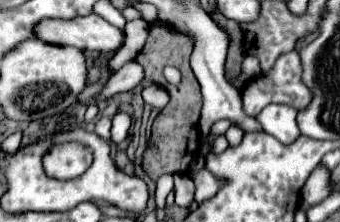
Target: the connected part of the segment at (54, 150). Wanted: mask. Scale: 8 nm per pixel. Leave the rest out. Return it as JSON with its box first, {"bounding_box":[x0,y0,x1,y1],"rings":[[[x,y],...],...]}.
{"bounding_box":[43,141,93,179],"rings":[[[67,141],[59,145],[51,145],[43,155],[43,167],[49,177],[55,179],[75,179],[83,173],[75,173],[75,169],[87,169],[93,163],[93,153],[89,147]]]}

